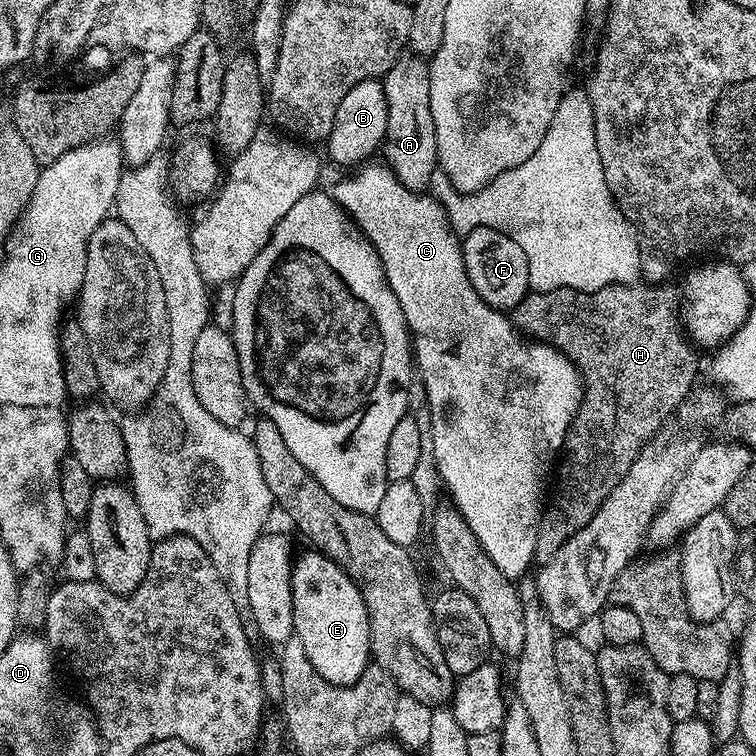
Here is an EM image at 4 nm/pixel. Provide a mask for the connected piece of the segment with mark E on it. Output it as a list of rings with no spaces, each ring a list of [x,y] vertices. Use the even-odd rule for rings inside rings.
[[[307,550],[295,557],[292,565],[292,597],[294,598],[294,635],[302,642],[302,650],[306,650],[306,658],[310,658],[310,666],[314,666],[314,670],[318,670],[318,674],[322,674],[322,678],[326,678],[326,682],[337,684],[338,686],[346,686],[358,682],[358,678],[362,678],[362,674],[370,667],[370,657],[372,655],[372,647],[370,646],[370,622],[366,614],[366,602],[362,602],[362,594],[358,590],[358,586],[344,573],[338,564],[335,564],[330,557],[322,552],[315,550]]]

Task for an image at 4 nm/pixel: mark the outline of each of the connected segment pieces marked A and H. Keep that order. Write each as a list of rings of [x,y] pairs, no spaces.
[[[401,54],[390,71],[382,77],[386,90],[386,134],[382,160],[411,192],[424,192],[438,170],[434,114],[430,114],[429,61],[419,54]]]
[[[637,282],[608,284],[593,292],[579,292],[573,288],[549,292],[529,291],[523,302],[511,309],[510,319],[525,337],[551,344],[564,353],[584,379],[584,401],[566,434],[562,455],[558,460],[558,471],[554,476],[556,509],[552,512],[552,520],[556,524],[563,522],[564,512],[596,512],[610,490],[618,486],[626,470],[630,470],[644,445],[665,427],[667,420],[664,419],[667,416],[669,419],[675,413],[697,383],[697,349],[681,320],[681,297],[677,289],[675,292],[672,288],[664,287],[668,286],[663,283]]]

